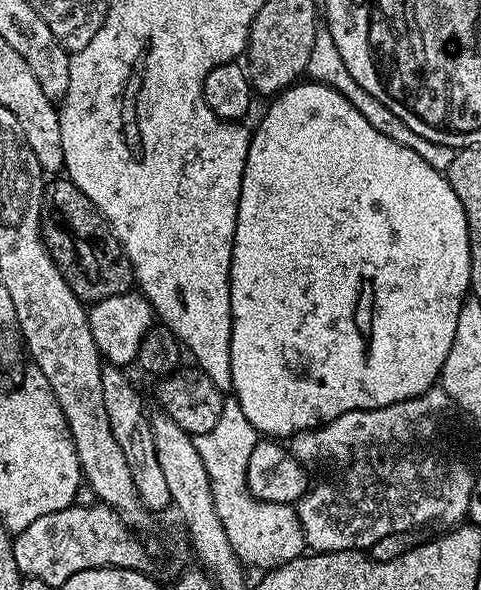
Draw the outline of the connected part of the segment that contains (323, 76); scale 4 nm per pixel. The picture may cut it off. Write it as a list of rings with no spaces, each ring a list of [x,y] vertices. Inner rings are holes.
[[[323,30],[316,36],[313,54],[309,54],[306,75],[312,81],[327,84],[330,88],[336,88],[341,94],[345,94],[345,98],[349,98],[349,102],[353,102],[353,106],[357,106],[357,110],[361,110],[361,114],[365,114],[365,118],[369,118],[371,125],[376,130],[381,130],[381,134],[385,134],[385,138],[393,138],[393,142],[401,142],[401,146],[409,146],[409,150],[413,150],[413,154],[421,154],[421,158],[425,158],[425,162],[429,162],[429,166],[433,166],[433,170],[444,174],[449,170],[456,149],[437,142],[429,142],[429,138],[421,138],[421,134],[417,134],[417,130],[409,130],[409,126],[405,126],[405,122],[401,122],[401,118],[397,118],[397,114],[393,114],[393,110],[389,110],[389,106],[385,106],[385,102],[377,102],[377,98],[373,98],[373,94],[369,94],[369,90],[361,87],[357,78],[353,78],[353,74],[349,74],[349,70],[341,58],[341,50],[337,50],[337,42],[333,42],[331,32]]]

